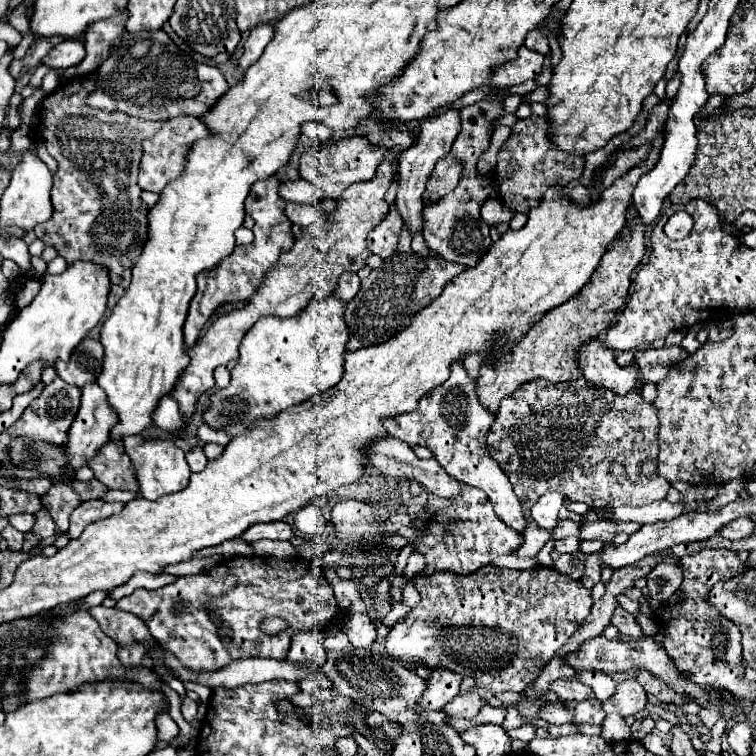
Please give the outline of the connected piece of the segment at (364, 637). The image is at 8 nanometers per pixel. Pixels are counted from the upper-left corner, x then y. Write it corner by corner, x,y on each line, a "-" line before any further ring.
350,614
342,630
356,648
368,648
376,638
374,620
368,614

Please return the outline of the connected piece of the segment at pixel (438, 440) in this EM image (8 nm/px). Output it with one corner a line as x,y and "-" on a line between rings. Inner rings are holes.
456,362
452,366
450,378
442,386
432,390
432,394
424,396
416,412
408,412
392,420
386,420
384,426
388,434
394,438
400,438
408,444
420,444
430,448
436,460
440,462
440,466
452,478
484,490
490,502
494,504
498,518
502,518
514,530
522,532
526,526
522,506
510,486
510,480
506,478
506,474
502,474
502,468
498,466
498,462
494,462
494,458
490,458
486,450
486,434
490,432
492,422
494,422
494,414
488,412
478,402
474,380
466,374
462,362

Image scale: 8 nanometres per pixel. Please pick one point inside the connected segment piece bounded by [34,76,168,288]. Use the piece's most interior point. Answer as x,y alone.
99,216

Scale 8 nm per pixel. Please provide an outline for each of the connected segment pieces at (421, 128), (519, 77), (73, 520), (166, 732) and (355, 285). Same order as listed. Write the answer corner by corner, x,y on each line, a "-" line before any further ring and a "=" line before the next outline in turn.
446,108
440,110
438,116
430,116
424,122
418,122
418,142
414,142
414,146
408,150
402,150
398,156
400,188
396,194
396,208
402,214
404,222
410,226
412,234
422,230
422,190
426,190
426,178
430,178
430,170
434,170
436,162
450,152
452,142
462,126
462,122
458,122
458,110
460,108
=
522,46
518,50
518,58
514,62
506,62
504,66
496,68
490,86
508,88
508,86
522,84
526,80
534,80
536,76
540,76
542,64
544,64
544,56
542,54
=
88,500
88,502
82,502
72,512
72,516
70,516
68,536
70,538
78,538
88,524
98,522
102,518
108,518
112,514
118,514
122,508
124,508
124,504
120,504
120,502
104,502
104,500
=
164,706
164,710
158,712
158,718
156,718
156,730
158,730
158,738
162,740
172,740
174,736
178,736
180,728
178,724
172,720
168,708
=
342,274
342,282
334,290
334,296
346,304
356,296
358,290
360,290
360,278
356,274

